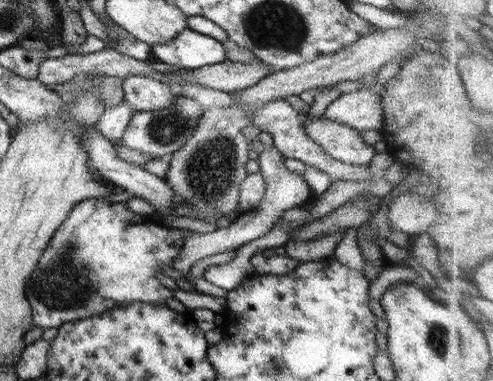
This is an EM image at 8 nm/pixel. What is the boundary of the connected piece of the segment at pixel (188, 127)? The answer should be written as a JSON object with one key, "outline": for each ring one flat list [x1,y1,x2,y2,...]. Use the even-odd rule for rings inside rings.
{"outline":[[179,94,173,100,173,105,167,109,134,111,118,143,152,155,153,159,160,159,164,154,173,154,180,150,188,142,205,111,205,108,197,100]]}

